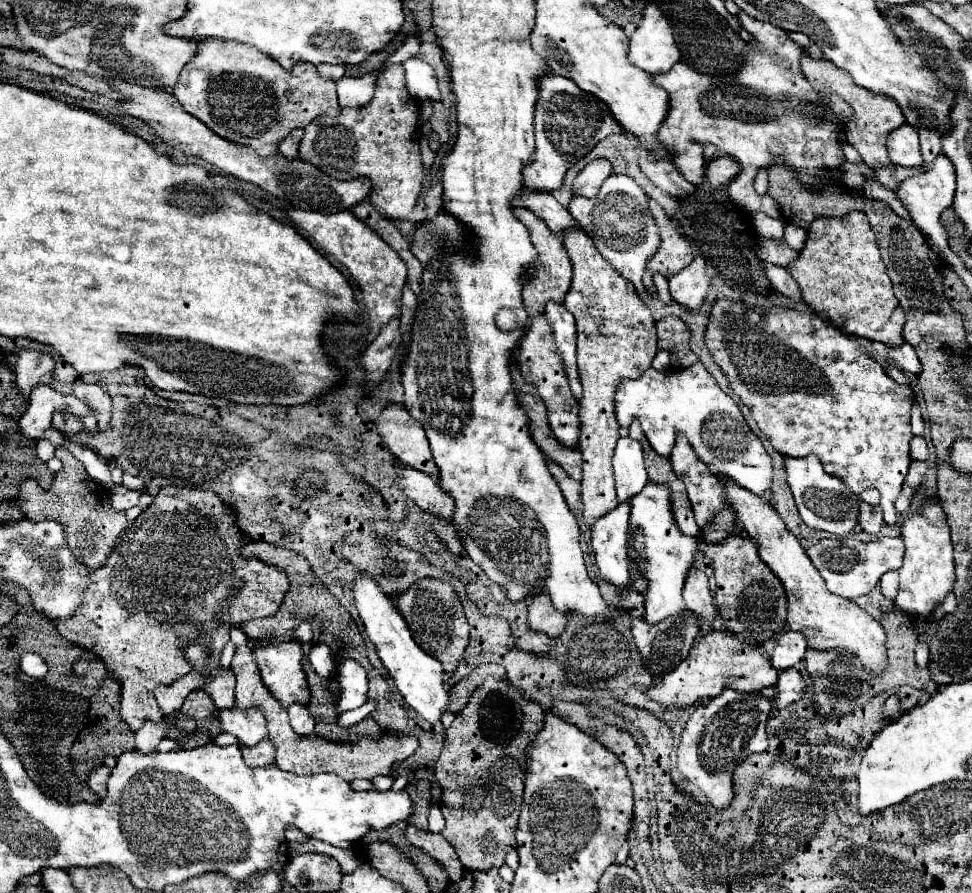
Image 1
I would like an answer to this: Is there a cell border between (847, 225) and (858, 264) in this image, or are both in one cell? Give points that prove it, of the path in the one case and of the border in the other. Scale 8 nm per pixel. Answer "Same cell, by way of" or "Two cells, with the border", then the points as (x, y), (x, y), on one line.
Same cell, by way of (854, 236), (855, 262)

